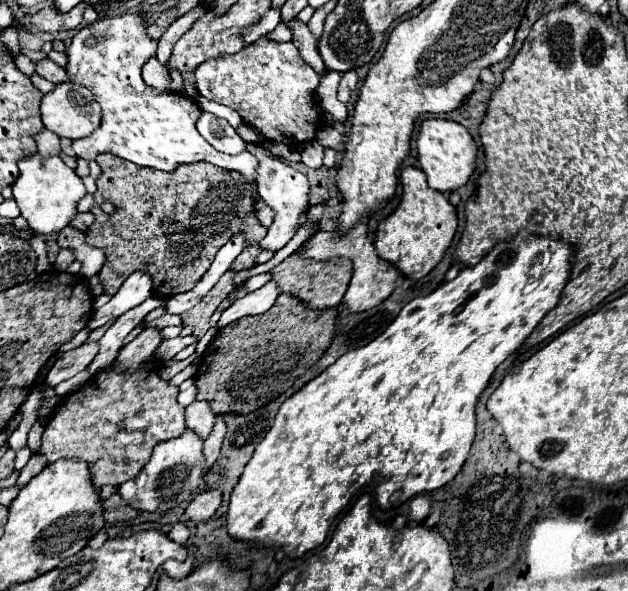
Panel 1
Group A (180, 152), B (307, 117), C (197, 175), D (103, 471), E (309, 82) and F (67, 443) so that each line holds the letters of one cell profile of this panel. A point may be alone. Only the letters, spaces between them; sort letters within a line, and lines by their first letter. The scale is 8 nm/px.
A
B E
C
D F

